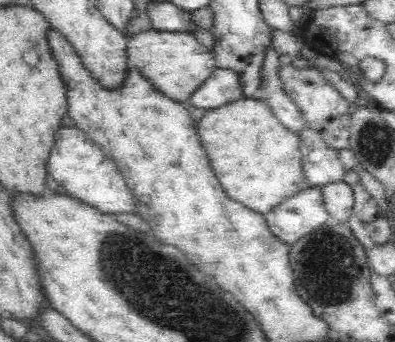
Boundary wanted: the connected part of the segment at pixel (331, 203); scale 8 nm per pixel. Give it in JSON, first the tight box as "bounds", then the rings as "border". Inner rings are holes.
{"bounds":[322,180,354,223],"border":[[[344,180],[322,186],[325,209],[333,222],[347,223],[354,208],[354,194],[351,186]]]}

